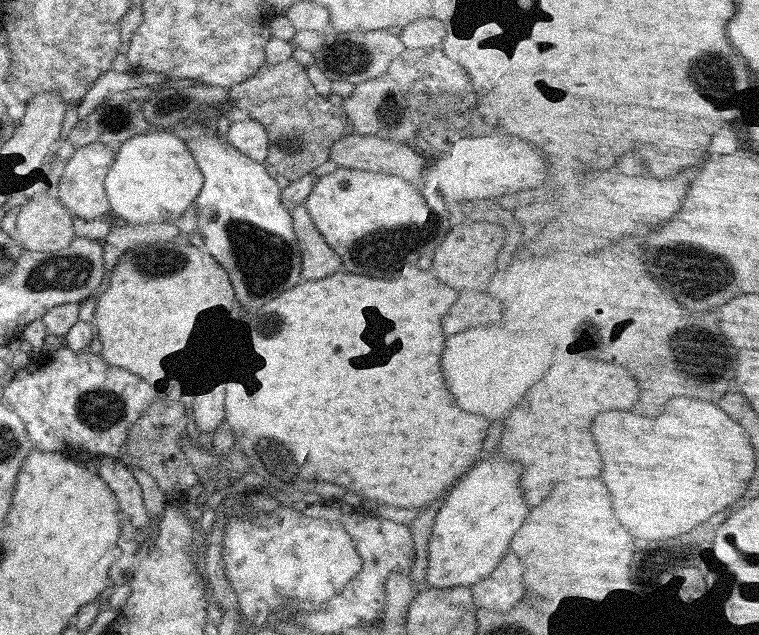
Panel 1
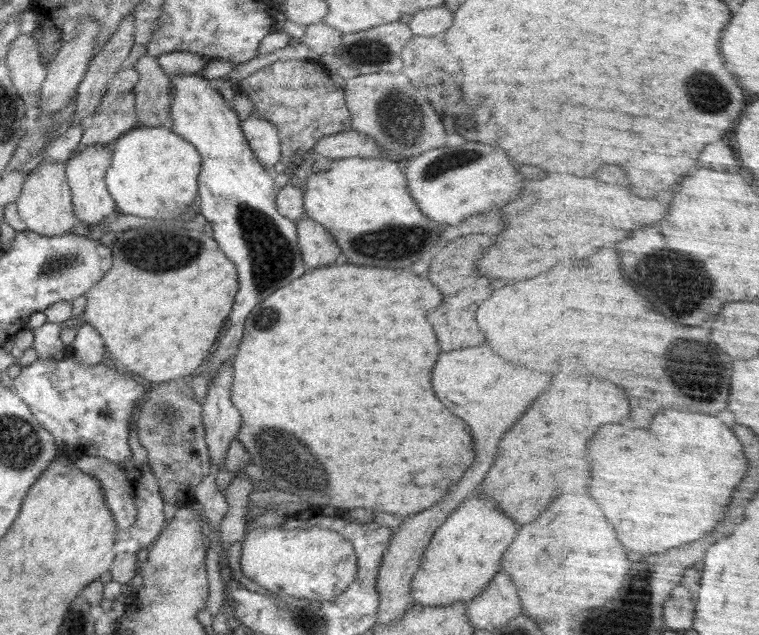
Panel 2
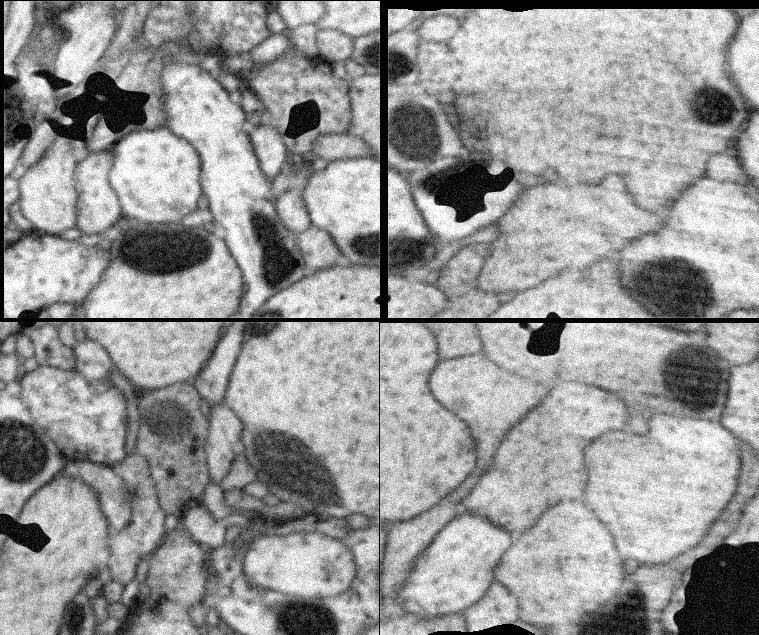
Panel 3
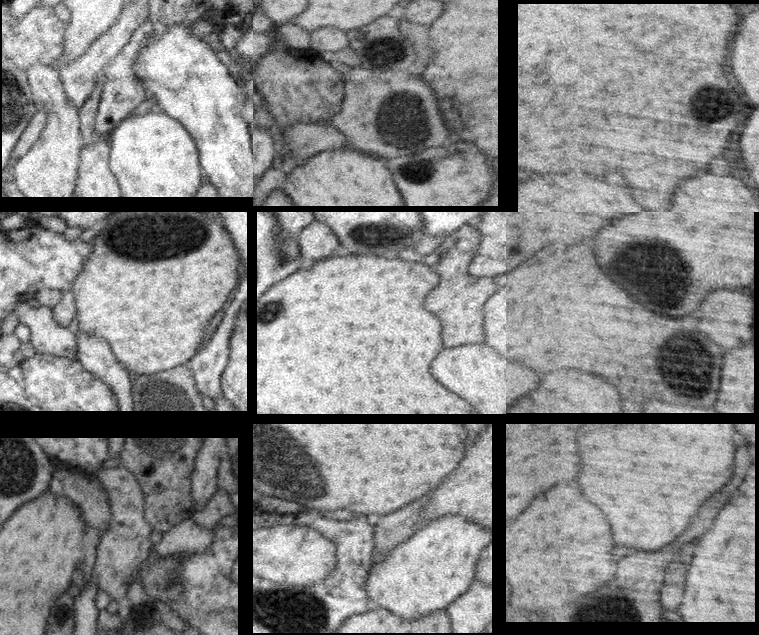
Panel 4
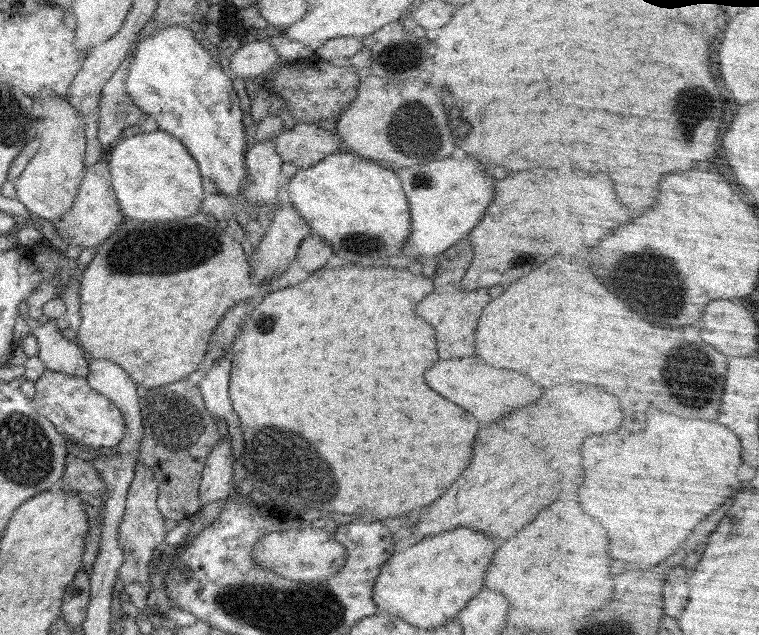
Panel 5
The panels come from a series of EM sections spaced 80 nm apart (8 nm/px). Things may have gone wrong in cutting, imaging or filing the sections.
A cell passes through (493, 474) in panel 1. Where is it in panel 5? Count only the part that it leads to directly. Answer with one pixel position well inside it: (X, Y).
(428, 585)

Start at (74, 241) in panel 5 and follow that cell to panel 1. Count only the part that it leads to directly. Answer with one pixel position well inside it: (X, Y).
(82, 191)

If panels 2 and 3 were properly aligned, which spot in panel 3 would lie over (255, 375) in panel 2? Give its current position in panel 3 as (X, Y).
(254, 379)

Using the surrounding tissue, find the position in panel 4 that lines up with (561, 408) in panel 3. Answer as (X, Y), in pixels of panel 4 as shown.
(556, 393)

